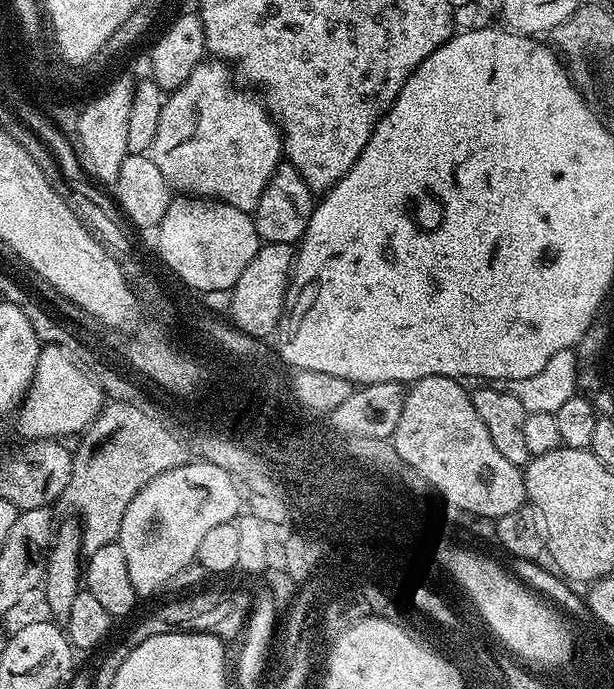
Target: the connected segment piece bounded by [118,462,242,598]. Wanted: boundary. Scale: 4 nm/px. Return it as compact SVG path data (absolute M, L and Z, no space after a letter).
M185 462L158 474L126 506L118 543L128 555L130 578L137 597L144 598L196 560L202 538L210 528L237 519L242 502L233 491L230 474L222 466Z

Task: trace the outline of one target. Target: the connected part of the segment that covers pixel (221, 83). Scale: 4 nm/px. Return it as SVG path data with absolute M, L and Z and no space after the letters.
M201 66L190 73L183 88L167 97L150 155L177 193L215 198L252 214L266 182L281 163L282 137L257 97L232 92L222 77Z

